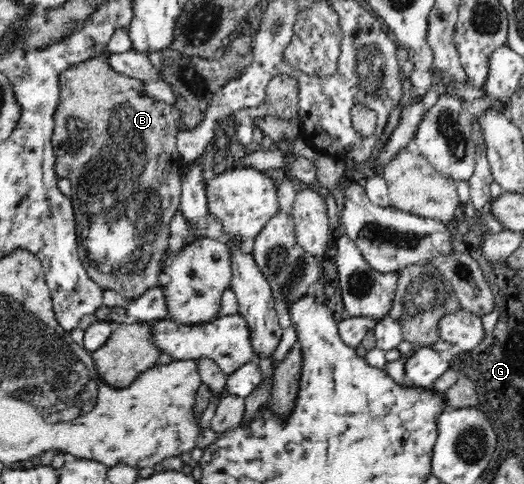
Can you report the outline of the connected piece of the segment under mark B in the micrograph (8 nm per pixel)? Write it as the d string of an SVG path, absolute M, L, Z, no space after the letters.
M99 58L60 74L60 99L51 141L57 153L58 177L72 182L70 197L75 210L80 261L86 274L102 290L113 290L120 302L130 302L158 284L172 216L181 201L184 160L176 144L179 130L174 107L149 96L140 80L115 72L105 59Z

